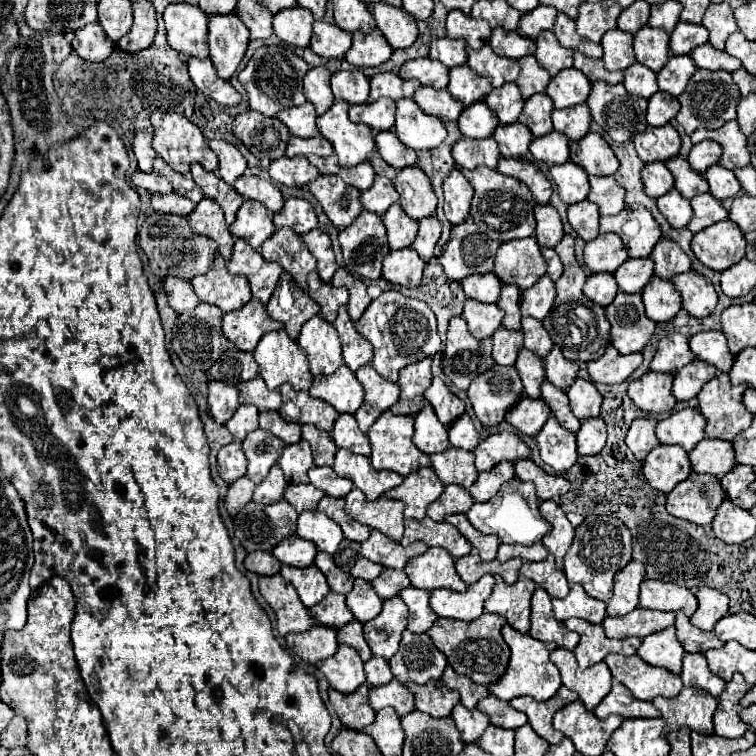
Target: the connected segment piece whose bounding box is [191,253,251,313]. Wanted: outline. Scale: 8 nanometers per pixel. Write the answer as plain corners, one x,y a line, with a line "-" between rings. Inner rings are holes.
219,253
215,255
211,269
205,275
193,277
191,285
201,301
217,305
223,313
241,309
251,299
247,277
231,275

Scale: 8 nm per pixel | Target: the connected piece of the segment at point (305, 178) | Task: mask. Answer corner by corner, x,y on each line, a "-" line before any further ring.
281,157
271,161
269,175
275,183
283,183
287,187
303,187
309,181
319,177
319,171
307,161
307,157

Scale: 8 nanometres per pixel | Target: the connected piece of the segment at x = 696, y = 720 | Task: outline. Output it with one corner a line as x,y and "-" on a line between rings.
683,687
679,695
671,699
655,697
653,705
661,711
667,727
665,733
689,727
697,733
713,733
713,713
717,709
717,699
699,687

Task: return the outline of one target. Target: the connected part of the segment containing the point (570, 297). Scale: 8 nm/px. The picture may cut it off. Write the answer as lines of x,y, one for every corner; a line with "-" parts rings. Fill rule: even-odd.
565,235
559,245
555,247
557,255
561,257
561,263
565,267
563,275
559,277
559,281
555,283
557,287
557,299
551,307
551,311
547,313
547,317
543,319
543,325
551,337
551,341
563,351
563,355
569,361
577,361
577,363
589,363
599,359
607,345
609,345
609,321
605,317
605,309
595,305
591,299
587,299
583,295
583,285
585,285
585,271
583,267
577,263
575,253
573,253
573,237

